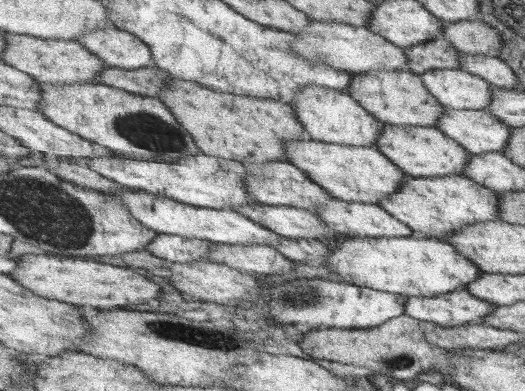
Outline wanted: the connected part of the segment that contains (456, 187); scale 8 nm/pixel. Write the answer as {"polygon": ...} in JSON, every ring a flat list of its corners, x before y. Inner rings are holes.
{"polygon":[[463,175,445,177,405,176,402,188,389,199,377,203,402,223,408,224,422,236,448,236,470,224,499,220,499,192,489,190,477,181]]}

